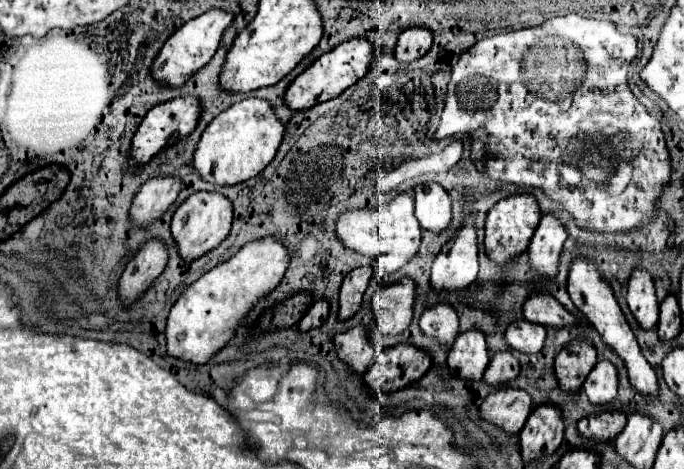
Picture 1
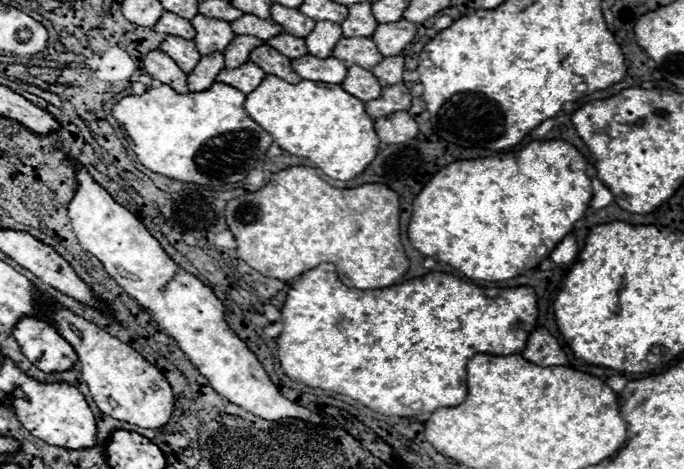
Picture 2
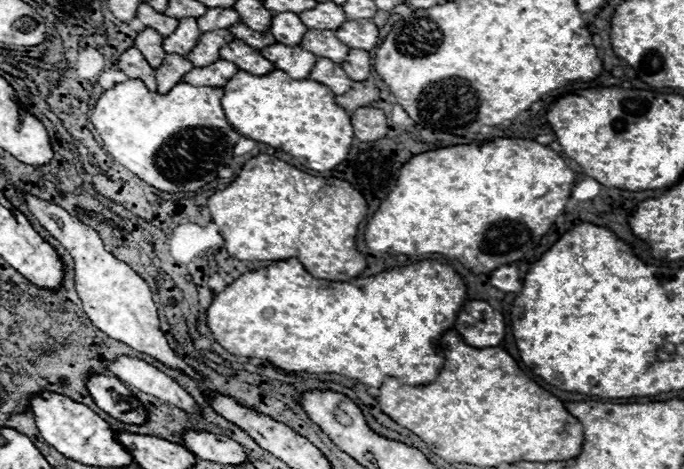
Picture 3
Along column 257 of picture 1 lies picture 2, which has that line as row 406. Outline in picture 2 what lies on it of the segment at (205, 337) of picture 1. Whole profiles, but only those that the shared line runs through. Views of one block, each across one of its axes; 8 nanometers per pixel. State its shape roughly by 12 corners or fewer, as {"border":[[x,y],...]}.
{"border":[[74,162],[80,246],[210,386],[264,420],[286,400],[224,306]]}

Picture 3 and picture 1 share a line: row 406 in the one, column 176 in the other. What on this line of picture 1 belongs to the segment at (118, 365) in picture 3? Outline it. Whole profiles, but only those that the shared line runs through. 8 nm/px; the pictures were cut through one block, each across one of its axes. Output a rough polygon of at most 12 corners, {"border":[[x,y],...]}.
{"border":[[174,176],[148,180],[134,196],[130,222],[146,228],[178,198]]}

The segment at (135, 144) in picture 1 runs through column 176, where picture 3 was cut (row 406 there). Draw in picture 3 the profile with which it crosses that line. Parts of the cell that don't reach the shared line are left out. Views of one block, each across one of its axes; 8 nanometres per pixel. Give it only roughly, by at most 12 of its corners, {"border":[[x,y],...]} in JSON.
{"border":[[90,374],[96,406],[126,424],[146,422],[146,410],[116,376]]}

